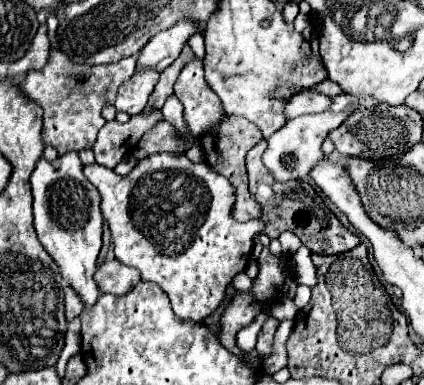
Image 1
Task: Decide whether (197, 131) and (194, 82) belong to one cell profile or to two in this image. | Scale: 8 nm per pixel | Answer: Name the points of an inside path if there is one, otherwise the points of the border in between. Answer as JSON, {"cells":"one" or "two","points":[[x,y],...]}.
{"cells":"one","points":[[190,113],[187,101]]}

